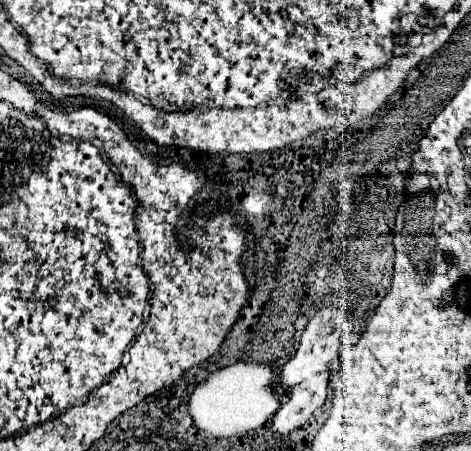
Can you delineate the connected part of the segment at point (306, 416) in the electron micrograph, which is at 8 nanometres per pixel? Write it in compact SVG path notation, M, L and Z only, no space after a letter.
M323 371L311 379L295 385L289 391L287 401L275 413L273 423L271 423L271 433L289 435L291 431L303 427L311 419L315 409L319 409L325 403L327 377L329 377L329 373Z

